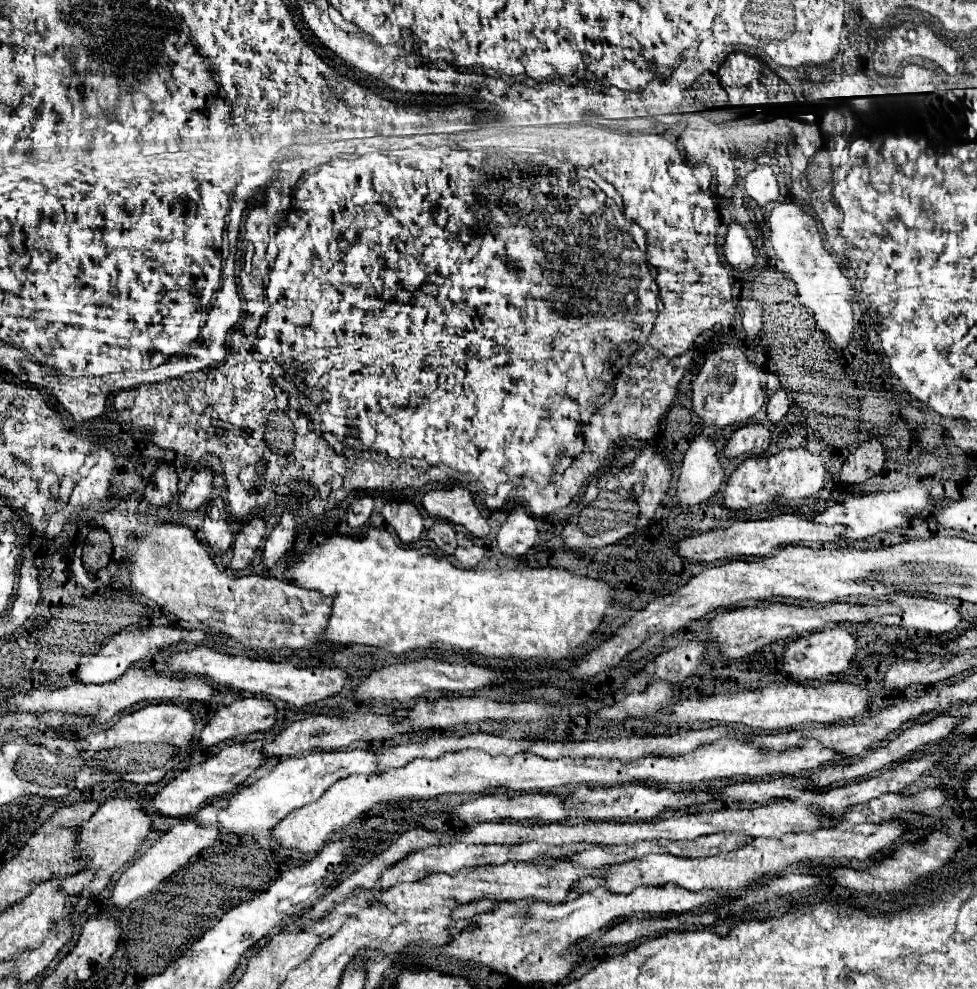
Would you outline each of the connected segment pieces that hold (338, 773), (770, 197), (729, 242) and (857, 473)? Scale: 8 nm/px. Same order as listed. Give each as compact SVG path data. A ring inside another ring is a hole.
M342 750L342 752L314 752L304 758L286 758L274 766L270 774L260 778L256 784L242 788L238 794L228 798L228 808L220 810L220 834L222 836L244 836L244 834L268 834L294 808L302 808L316 802L336 780L350 774L372 774L374 756L366 750Z
M758 164L744 180L744 188L746 194L750 198L754 198L760 206L766 206L768 202L778 200L778 182L776 182L776 174L770 166L766 164Z
M734 220L728 226L728 234L726 234L726 242L724 242L724 256L728 260L728 264L740 272L750 272L756 256L754 256L754 244L746 232L746 228Z
M866 440L858 446L854 454L844 460L840 480L848 486L860 484L878 474L884 468L884 460L886 456L882 444L878 440Z

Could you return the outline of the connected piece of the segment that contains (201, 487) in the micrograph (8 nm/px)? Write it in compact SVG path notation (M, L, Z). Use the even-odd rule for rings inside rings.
M200 470L192 476L192 482L182 490L178 506L184 512L196 512L212 498L212 478L214 474L210 470Z

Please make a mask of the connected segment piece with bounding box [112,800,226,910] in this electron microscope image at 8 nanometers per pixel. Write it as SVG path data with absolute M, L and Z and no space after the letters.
M216 800L206 804L204 808L200 808L194 816L190 816L190 820L174 826L172 830L164 832L140 858L136 858L126 872L122 872L114 884L112 890L112 904L118 910L124 910L126 906L130 906L132 902L136 902L138 898L146 896L148 892L152 892L157 885L171 877L176 870L180 870L194 854L198 854L200 850L208 848L214 840L218 840L218 810L226 806L226 800Z

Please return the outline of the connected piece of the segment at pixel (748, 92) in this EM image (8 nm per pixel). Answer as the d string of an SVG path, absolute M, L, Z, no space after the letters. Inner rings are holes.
M734 52L726 58L726 62L720 66L718 70L718 78L722 88L726 90L728 98L730 98L730 106L736 108L746 108L746 106L796 106L796 96L790 90L790 86L786 86L786 82L768 68L766 62L742 54L742 52Z

